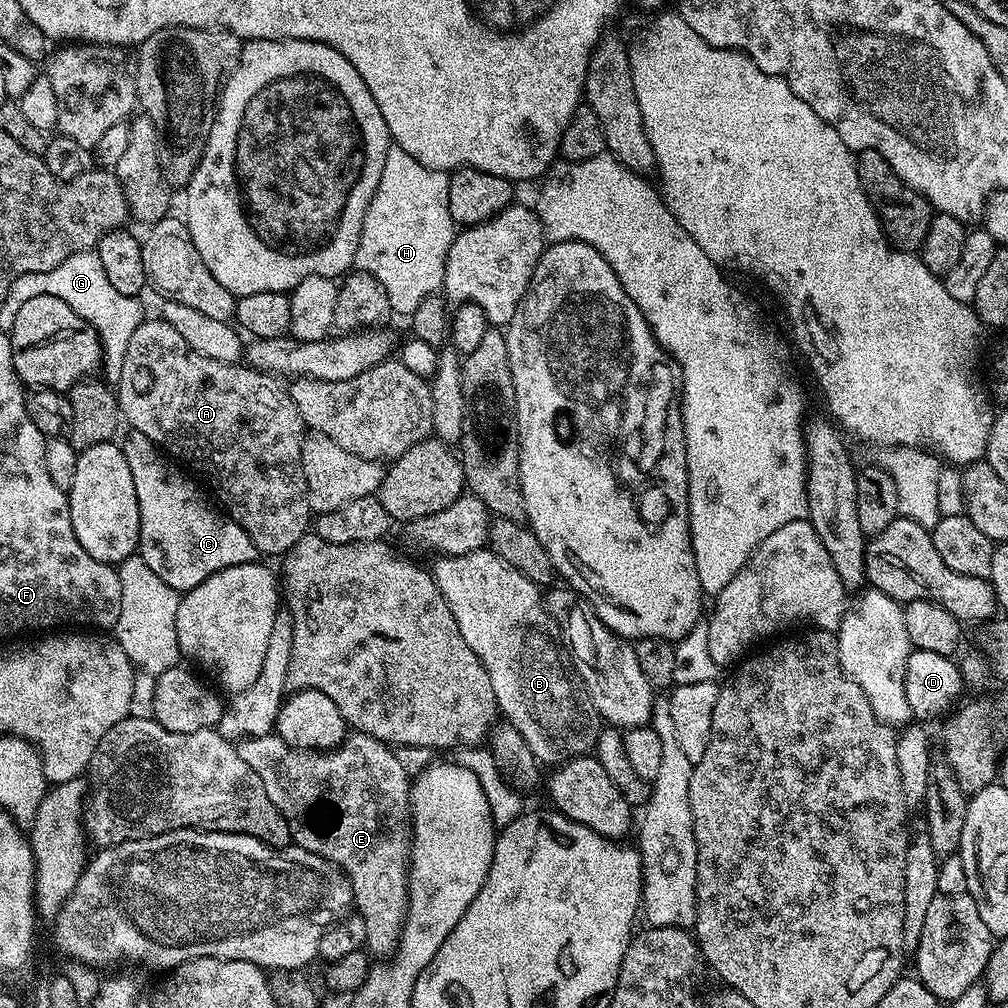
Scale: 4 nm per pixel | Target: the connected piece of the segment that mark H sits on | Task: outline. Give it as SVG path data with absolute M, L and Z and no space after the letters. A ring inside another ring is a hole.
M395 146L389 147L386 154L386 166L382 166L382 178L378 182L378 190L374 190L374 198L370 202L370 206L366 210L366 218L362 222L362 234L358 238L358 250L356 251L355 267L362 272L368 272L374 278L378 278L378 282L382 282L382 290L386 290L386 298L390 298L390 306L393 313L404 315L404 318L411 317L414 310L418 310L418 302L422 302L422 298L427 296L435 296L441 291L444 283L444 267L446 266L446 258L450 254L450 246L452 241L458 235L458 225L452 220L450 214L450 186L448 185L448 172L439 172L433 168L422 166L422 162L418 162L418 158L410 158L410 154L406 154L406 150Z

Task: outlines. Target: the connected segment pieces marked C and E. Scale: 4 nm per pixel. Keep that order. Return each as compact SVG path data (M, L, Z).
M128 430L125 434L124 440L122 439L122 447L124 450L124 457L128 459L128 465L130 466L130 474L134 477L134 490L138 494L138 514L140 515L140 546L138 549L138 555L146 562L146 566L150 566L150 570L154 570L154 574L158 574L158 578L162 582L166 582L166 586L170 586L181 594L188 592L194 586L198 586L202 582L206 582L206 578L210 578L214 574L218 574L222 570L226 570L230 566L238 566L239 564L255 564L261 559L262 554L254 546L254 542L250 538L250 534L246 534L246 530L242 530L242 526L238 526L238 522L229 518L227 515L221 514L216 516L216 512L210 505L204 501L202 493L196 489L196 484L191 480L191 475L183 476L178 469L177 465L173 463L171 459L161 449L157 448L154 441L150 438L146 438L146 434L137 432L135 430Z
M357 732L347 735L339 747L327 750L294 748L275 734L248 737L238 742L237 748L239 757L254 770L254 774L257 774L258 778L262 779L263 789L269 795L270 802L274 803L275 808L286 818L293 843L308 853L326 858L327 861L338 865L347 874L348 880L351 882L355 911L363 918L363 938L367 951L376 958L389 957L396 950L397 943L401 938L401 930L405 924L406 910L408 909L408 867L411 864L411 779L404 772L400 762L397 761L393 749L382 743L381 740L374 739L373 736Z

